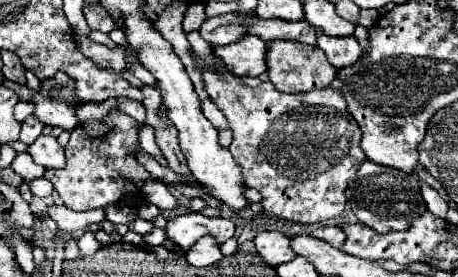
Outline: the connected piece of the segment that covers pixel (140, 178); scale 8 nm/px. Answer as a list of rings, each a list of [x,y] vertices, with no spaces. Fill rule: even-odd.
[[[112,109],[104,119],[80,123],[70,133],[70,141],[66,145],[68,165],[62,171],[46,169],[44,173],[66,207],[74,211],[86,211],[94,207],[106,209],[124,201],[128,195],[138,195],[138,201],[144,201],[144,183],[154,177],[134,155],[134,151],[140,149],[140,127],[142,123],[138,123],[134,117],[122,113],[120,109]]]

